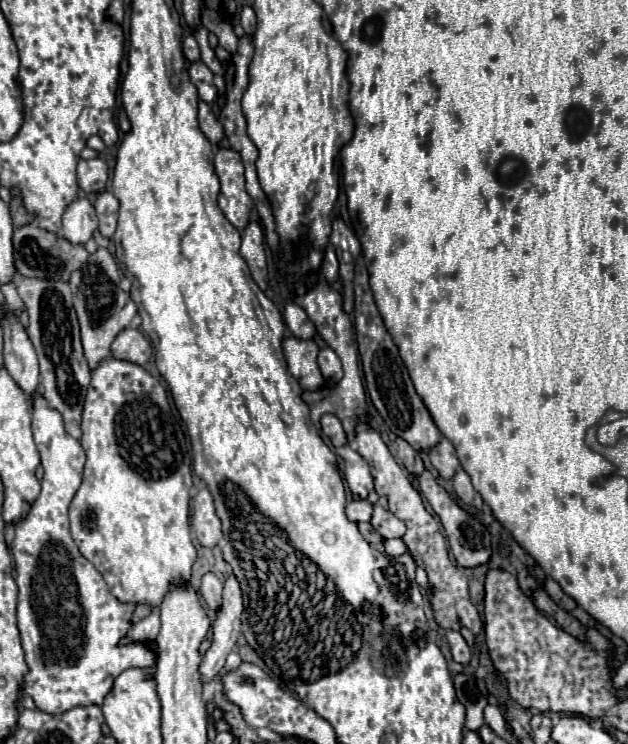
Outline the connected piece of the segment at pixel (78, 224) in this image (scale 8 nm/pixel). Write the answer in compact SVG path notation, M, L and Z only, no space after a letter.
M78 198L64 212L62 236L70 244L82 244L84 246L92 238L96 228L98 228L96 210L94 210L94 206L86 198Z

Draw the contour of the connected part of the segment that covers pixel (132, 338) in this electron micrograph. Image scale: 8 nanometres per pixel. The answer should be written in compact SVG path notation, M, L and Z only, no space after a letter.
M126 328L112 342L112 358L144 366L150 360L150 356L152 356L150 342L142 336L140 330Z

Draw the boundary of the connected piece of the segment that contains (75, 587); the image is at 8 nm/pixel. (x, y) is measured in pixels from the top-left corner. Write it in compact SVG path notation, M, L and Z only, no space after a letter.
M42 392L32 398L32 430L44 468L44 478L40 482L42 490L32 502L28 514L16 522L16 538L10 548L16 562L18 580L18 630L26 652L26 664L30 668L22 682L22 690L34 698L38 710L48 714L64 714L76 706L102 704L104 694L112 690L112 678L116 678L120 670L132 666L152 666L152 662L156 662L156 654L148 644L140 642L118 646L118 640L132 628L130 616L134 612L134 604L122 604L110 594L102 574L80 554L70 536L68 506L82 482L86 454L80 442L66 432L60 412L48 406Z

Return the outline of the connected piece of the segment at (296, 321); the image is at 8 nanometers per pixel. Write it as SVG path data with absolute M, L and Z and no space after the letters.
M292 302L286 304L284 322L296 338L314 338L314 334L316 334L310 318L306 316L306 312L298 304L292 304Z

